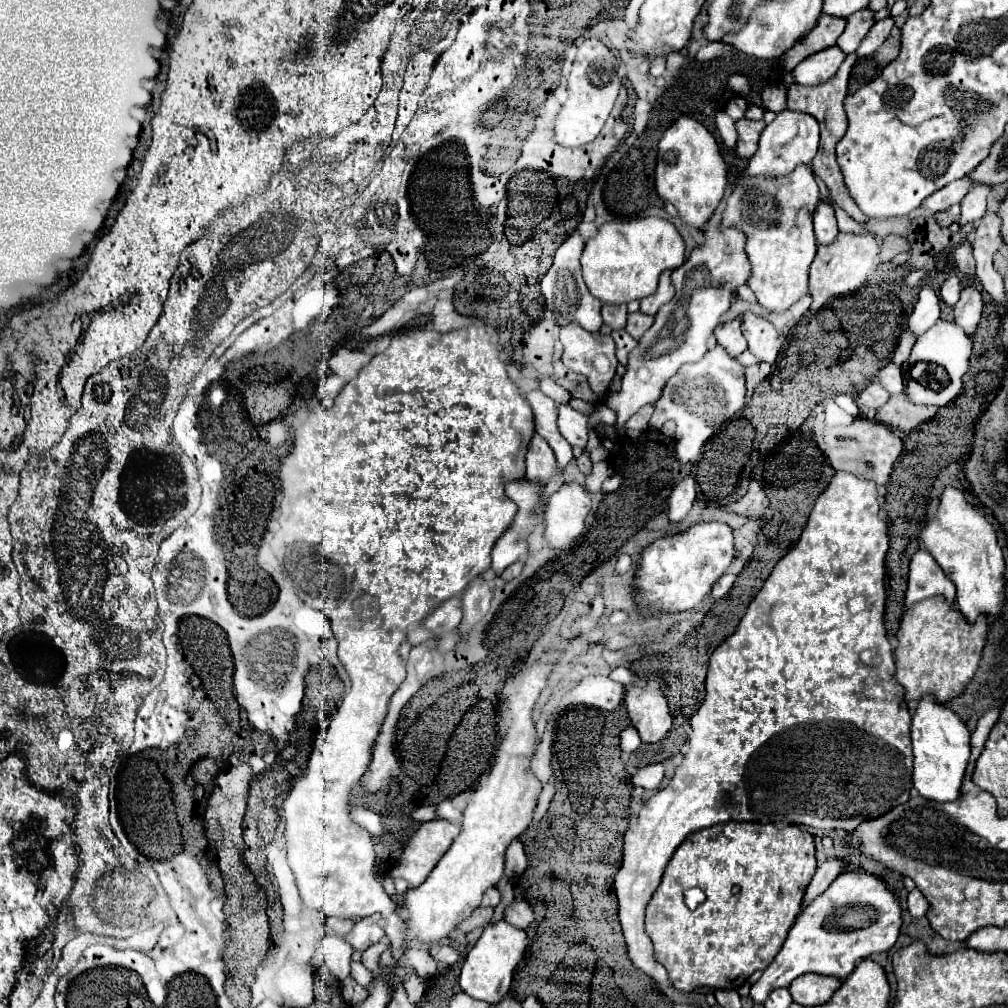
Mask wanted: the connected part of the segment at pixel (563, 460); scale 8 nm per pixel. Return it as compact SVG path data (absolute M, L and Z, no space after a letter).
M534 390L528 394L528 402L534 410L534 422L536 422L536 432L546 438L546 442L552 446L558 464L564 468L568 462L574 458L572 456L572 446L566 442L566 438L560 434L556 418L558 418L558 404L544 396L542 392Z

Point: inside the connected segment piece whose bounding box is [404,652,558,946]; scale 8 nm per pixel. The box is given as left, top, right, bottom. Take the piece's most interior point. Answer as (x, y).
(498, 811)

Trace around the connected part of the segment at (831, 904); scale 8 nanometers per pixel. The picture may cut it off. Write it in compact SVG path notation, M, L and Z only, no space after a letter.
M844 872L798 916L782 950L752 986L750 996L756 1004L764 1004L772 990L788 986L794 978L806 972L844 980L862 958L892 948L900 926L900 904L882 880L866 872Z

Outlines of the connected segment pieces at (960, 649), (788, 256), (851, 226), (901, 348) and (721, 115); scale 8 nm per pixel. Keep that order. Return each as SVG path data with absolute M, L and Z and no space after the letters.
M928 598L918 602L902 616L900 630L896 632L898 648L894 678L904 688L904 702L934 696L944 704L960 696L974 678L982 650L986 644L986 616L980 616L976 624L968 624L956 606L944 604L942 598Z
M800 164L794 174L784 178L738 178L732 196L722 212L722 226L740 226L748 234L746 254L752 262L752 276L748 286L754 290L760 306L768 312L784 312L808 294L808 268L816 254L816 238L812 230L812 214L820 202L820 190L810 166Z
M842 210L836 214L838 218L838 228L840 232L852 232L852 234L864 234L864 232L870 232L864 224L858 224L856 220L850 220L848 214L844 214Z
M906 330L906 332L900 336L900 342L898 342L896 350L894 350L892 362L894 362L896 366L904 366L906 360L908 360L908 354L910 354L910 350L912 350L912 346L914 346L914 338L912 338L912 334Z
M716 112L716 126L718 126L718 132L722 136L722 142L724 142L724 148L726 150L734 150L736 146L736 128L734 128L734 120L724 112Z

